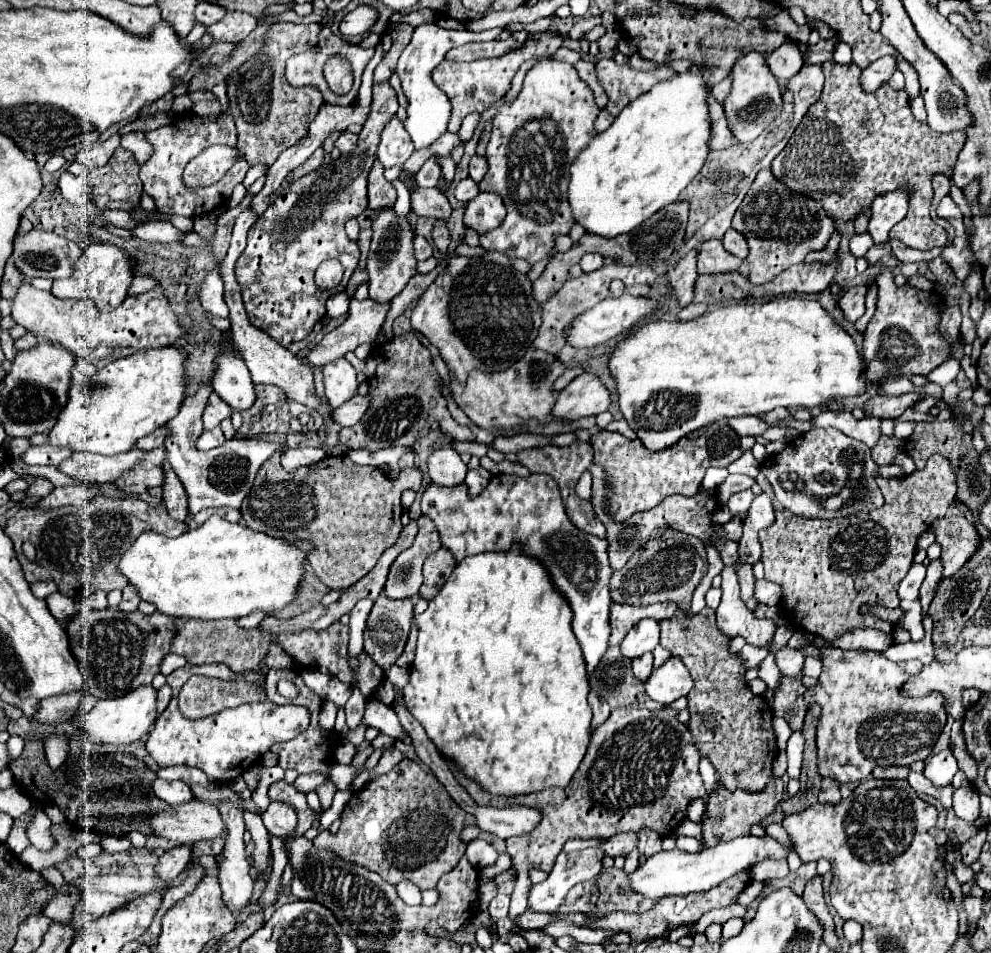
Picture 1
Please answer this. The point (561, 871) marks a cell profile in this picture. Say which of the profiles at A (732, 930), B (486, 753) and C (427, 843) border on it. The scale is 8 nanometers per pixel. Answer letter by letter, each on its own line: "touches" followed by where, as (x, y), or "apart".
A: apart
B: apart
C: apart

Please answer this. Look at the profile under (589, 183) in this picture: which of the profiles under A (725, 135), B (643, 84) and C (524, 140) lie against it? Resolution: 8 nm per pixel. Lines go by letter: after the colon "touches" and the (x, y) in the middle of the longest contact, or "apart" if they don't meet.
A: touches (711, 122)
B: touches (643, 93)
C: touches (570, 177)

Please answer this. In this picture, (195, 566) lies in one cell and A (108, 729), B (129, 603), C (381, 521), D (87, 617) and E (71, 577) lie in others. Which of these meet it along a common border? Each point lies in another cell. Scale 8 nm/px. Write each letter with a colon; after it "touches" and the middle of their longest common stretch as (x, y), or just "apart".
A: apart
B: touches (136, 590)
C: touches (281, 536)
D: touches (167, 615)
E: touches (123, 555)

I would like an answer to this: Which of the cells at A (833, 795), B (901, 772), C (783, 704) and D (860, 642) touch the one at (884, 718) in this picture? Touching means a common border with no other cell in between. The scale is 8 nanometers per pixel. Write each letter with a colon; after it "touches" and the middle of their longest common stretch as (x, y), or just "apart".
A: touches (833, 778)
B: touches (889, 765)
C: touches (803, 697)
D: touches (844, 649)

